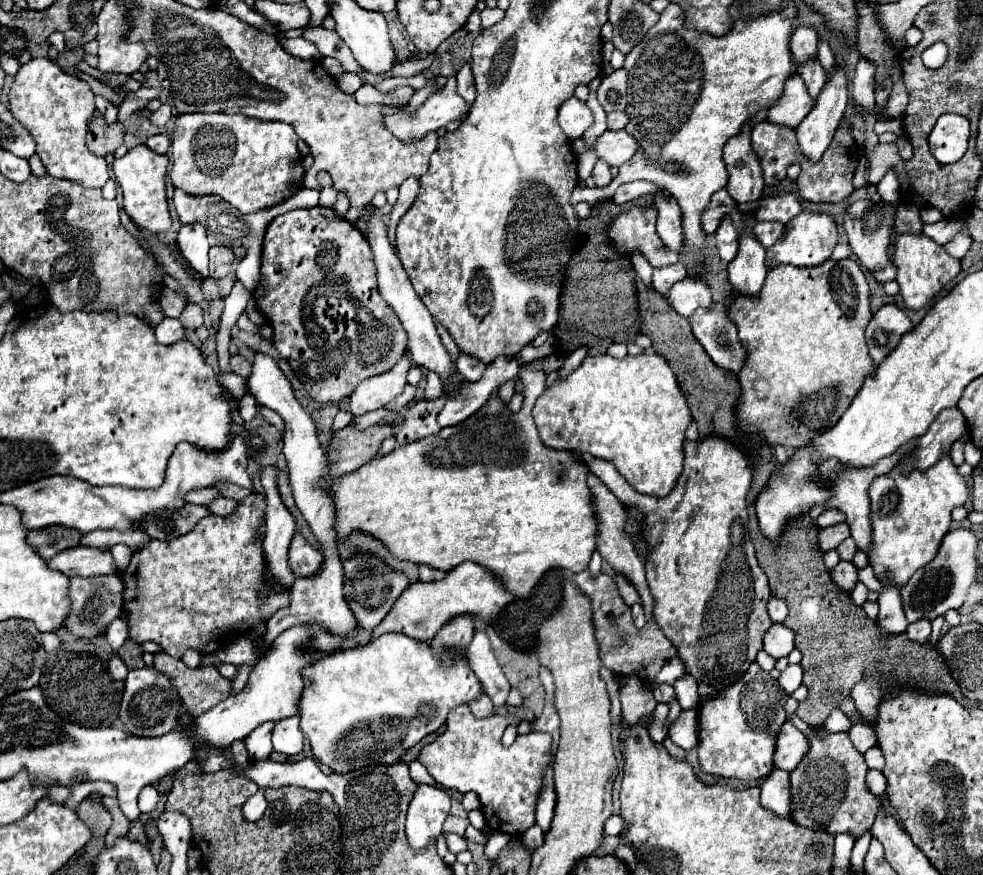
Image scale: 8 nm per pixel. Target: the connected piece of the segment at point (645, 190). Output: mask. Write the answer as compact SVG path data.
M643 180L629 182L629 184L623 184L623 186L617 188L617 192L613 196L613 202L615 204L627 204L627 202L637 200L639 196L645 196L645 194L655 196L655 194L661 194L661 192L667 194L667 196L671 196L669 192L665 192L663 188L659 188L655 182L643 182Z

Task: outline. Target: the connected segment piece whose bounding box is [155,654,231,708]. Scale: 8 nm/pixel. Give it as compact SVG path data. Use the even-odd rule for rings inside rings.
M155 654L155 670L175 682L183 702L205 702L205 708L213 708L215 702L225 700L231 690L231 680L223 678L215 666L193 670L169 654Z

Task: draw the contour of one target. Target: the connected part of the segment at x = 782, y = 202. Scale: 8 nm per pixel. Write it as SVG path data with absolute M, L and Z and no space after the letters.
M785 194L763 200L759 210L755 212L755 218L769 222L783 222L783 226L787 226L787 222L791 222L791 218L795 218L795 214L799 212L801 212L801 202L797 200L797 196Z

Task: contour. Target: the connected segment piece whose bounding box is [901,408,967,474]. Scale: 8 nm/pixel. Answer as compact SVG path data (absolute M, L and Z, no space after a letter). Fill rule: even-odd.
M947 408L943 414L937 416L937 420L929 426L927 434L923 434L917 442L917 448L913 456L901 464L901 472L909 474L913 470L925 472L931 468L943 454L951 452L951 446L955 440L959 440L967 430L965 418L959 408Z

